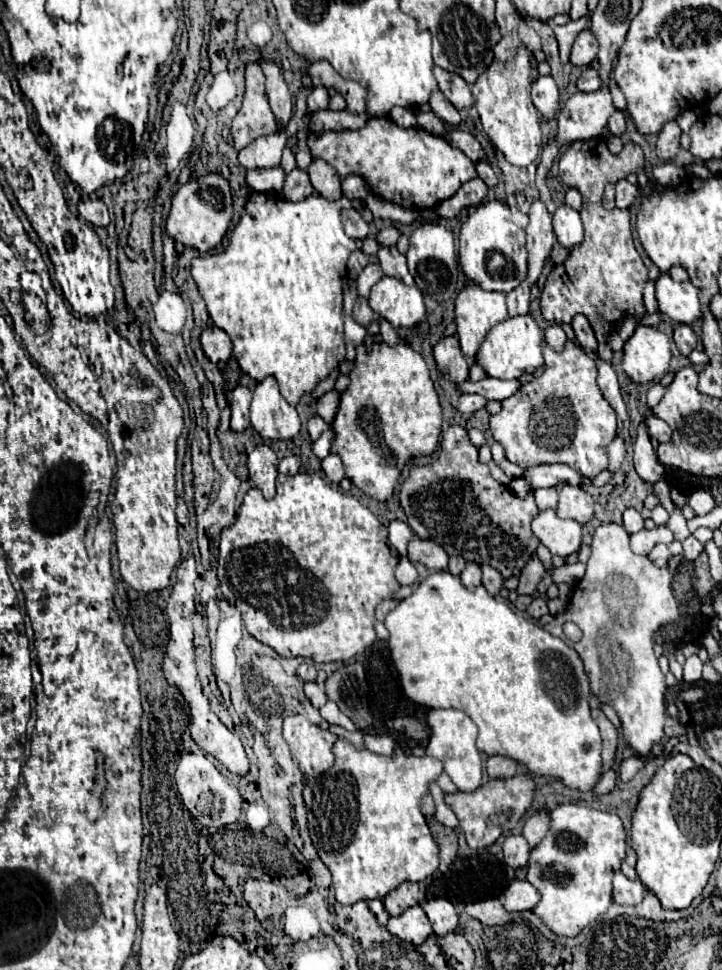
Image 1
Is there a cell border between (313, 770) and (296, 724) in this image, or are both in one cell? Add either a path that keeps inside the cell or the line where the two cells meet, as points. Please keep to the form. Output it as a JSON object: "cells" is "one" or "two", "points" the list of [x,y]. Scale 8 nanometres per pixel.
{"cells":"one","points":[[310,772]]}

